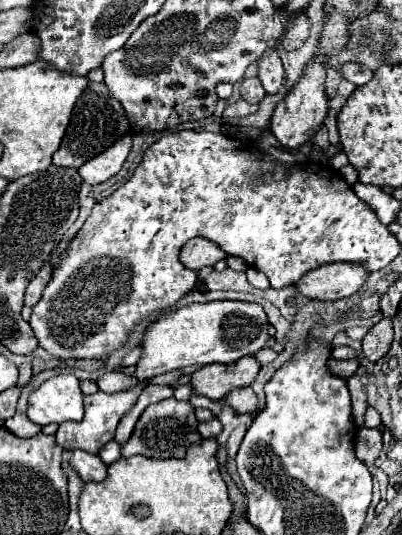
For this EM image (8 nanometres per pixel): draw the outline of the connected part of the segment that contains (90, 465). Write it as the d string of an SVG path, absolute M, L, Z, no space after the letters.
M73 451L71 457L71 467L77 469L79 477L89 483L89 481L103 481L107 477L107 465L101 461L99 455L91 455L87 451Z

